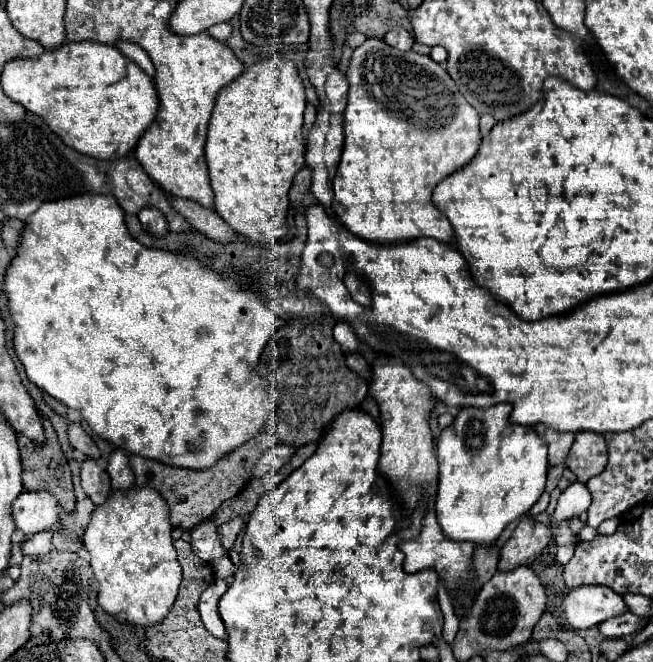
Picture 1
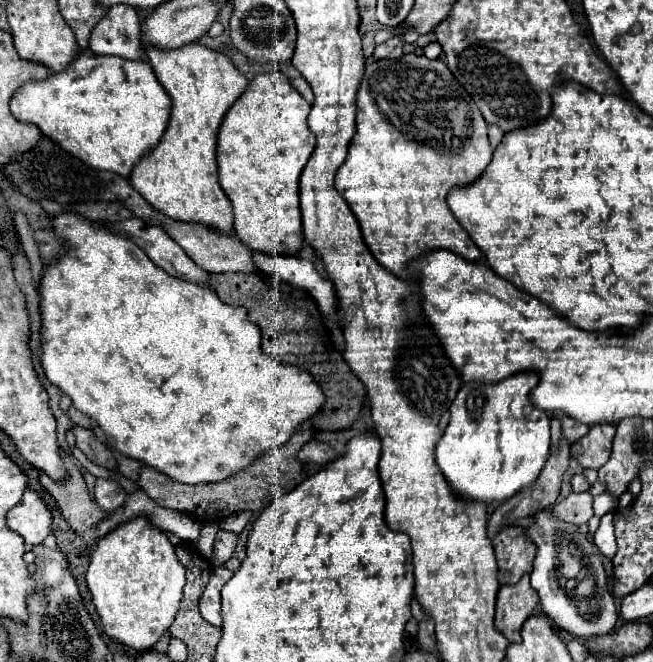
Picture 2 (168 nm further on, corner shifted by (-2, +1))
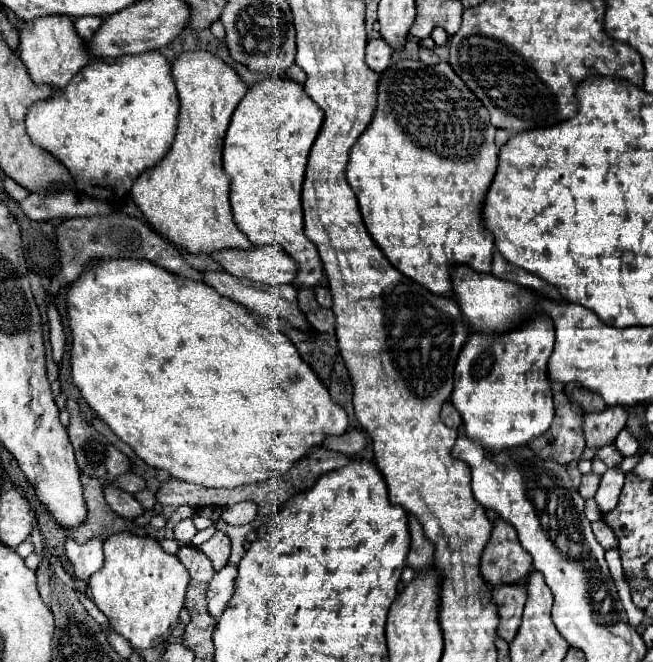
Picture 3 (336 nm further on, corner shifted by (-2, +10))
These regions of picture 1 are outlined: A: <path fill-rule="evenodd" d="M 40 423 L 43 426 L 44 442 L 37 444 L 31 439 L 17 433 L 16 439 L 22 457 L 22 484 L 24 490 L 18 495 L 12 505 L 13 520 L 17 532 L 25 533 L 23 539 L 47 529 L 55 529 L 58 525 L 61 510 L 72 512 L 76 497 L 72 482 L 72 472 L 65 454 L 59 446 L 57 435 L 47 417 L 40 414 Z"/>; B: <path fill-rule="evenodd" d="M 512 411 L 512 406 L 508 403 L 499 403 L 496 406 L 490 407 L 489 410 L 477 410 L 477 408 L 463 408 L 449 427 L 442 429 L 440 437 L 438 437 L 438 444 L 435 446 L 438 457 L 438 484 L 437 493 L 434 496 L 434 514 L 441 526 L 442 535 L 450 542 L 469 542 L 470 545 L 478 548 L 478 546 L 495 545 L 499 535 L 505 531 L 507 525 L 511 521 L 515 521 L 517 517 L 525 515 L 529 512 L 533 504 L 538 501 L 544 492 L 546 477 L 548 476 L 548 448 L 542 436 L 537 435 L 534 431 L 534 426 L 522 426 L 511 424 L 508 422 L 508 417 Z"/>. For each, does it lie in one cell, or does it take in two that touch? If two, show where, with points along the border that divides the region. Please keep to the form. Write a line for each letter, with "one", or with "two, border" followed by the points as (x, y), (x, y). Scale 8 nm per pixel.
A: two, border (24, 490), (48, 490), (54, 496), (61, 509)
B: one

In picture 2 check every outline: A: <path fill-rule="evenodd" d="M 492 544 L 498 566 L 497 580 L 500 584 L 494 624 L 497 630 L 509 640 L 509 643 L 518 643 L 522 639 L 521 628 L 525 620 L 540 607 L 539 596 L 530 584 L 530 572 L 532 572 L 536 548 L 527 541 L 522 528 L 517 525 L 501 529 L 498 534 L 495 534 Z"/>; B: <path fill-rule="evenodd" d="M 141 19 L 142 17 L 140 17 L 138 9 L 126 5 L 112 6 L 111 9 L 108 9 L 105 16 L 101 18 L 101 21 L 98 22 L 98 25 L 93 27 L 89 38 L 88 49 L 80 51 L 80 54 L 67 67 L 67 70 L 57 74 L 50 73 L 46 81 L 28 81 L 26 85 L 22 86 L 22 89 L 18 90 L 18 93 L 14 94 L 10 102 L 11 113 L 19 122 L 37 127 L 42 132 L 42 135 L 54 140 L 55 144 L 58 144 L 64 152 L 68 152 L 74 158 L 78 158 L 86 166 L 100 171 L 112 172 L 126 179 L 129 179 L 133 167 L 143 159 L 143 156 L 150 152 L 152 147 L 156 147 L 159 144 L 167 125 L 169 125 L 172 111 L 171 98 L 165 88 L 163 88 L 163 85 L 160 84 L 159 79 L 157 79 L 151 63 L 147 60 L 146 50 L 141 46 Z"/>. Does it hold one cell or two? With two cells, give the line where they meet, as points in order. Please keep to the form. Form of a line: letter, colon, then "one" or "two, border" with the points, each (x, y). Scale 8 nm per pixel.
A: two, border (529, 574), (525, 573), (515, 583), (500, 585)
B: two, border (87, 49), (98, 54), (111, 54), (131, 59), (146, 60)

